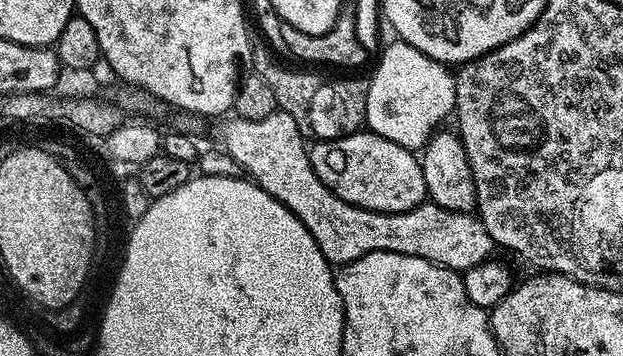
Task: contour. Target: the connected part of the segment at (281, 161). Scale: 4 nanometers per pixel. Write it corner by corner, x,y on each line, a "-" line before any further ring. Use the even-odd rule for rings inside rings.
278,110
258,120
229,119
224,121
225,129
221,132
220,143
224,151
239,162
248,179
287,206
287,210
307,226
330,265
344,266
372,252
394,252
427,258
444,268
464,270
479,266
494,255
491,234
487,234
476,215
468,212
443,210
443,206
432,202
406,212
372,212
343,202
343,198
335,195
315,174
309,161
306,137
302,136
291,114

